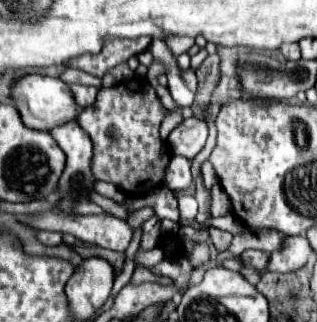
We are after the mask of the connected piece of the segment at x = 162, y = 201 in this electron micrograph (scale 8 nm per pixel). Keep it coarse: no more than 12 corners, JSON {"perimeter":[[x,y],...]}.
{"perimeter":[[167,187],[125,199],[127,211],[151,207],[159,219],[179,219],[177,199]]}

